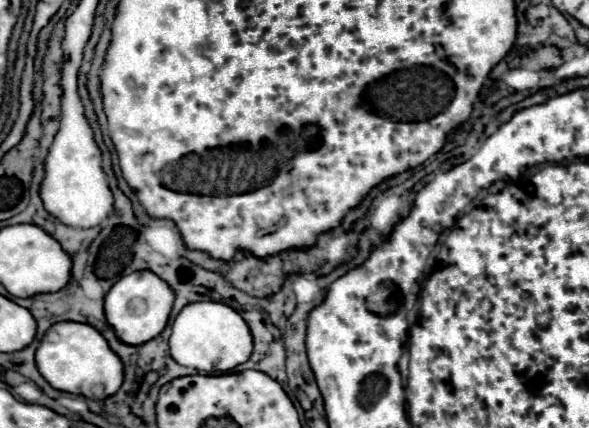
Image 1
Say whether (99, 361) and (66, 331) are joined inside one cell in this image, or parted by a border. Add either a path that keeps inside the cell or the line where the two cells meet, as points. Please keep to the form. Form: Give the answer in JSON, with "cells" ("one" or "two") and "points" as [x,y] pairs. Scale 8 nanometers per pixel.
{"cells":"one","points":[[80,344]]}

